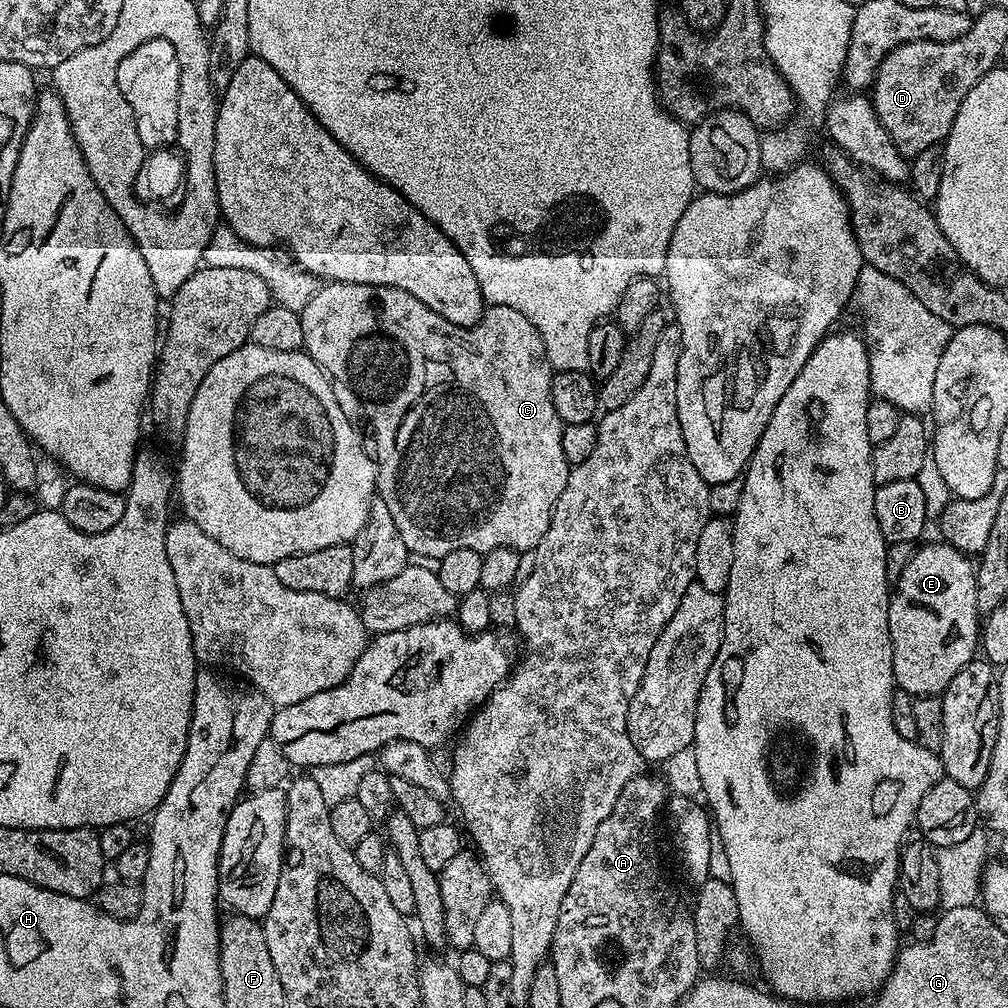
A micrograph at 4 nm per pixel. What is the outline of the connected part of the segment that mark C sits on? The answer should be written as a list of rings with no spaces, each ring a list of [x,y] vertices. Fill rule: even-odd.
[[[328,282],[328,283],[325,283],[325,284],[324,284],[324,285],[323,285],[323,286],[322,286],[322,287],[321,287],[321,288],[320,288],[320,289],[319,289],[319,291],[317,291],[317,292],[316,292],[316,294],[315,294],[315,296],[314,296],[314,298],[313,298],[313,299],[312,299],[312,301],[310,301],[310,303],[309,303],[309,304],[308,304],[308,305],[306,305],[306,307],[305,307],[305,308],[304,308],[304,309],[302,309],[302,311],[301,311],[301,312],[300,312],[300,321],[301,321],[301,322],[302,322],[302,328],[303,328],[303,330],[304,330],[304,342],[305,342],[305,347],[306,347],[306,351],[307,351],[307,353],[308,353],[308,355],[309,355],[309,356],[311,356],[311,357],[312,357],[312,359],[313,359],[313,360],[315,360],[315,361],[316,361],[316,363],[317,363],[317,364],[319,364],[319,365],[320,365],[320,367],[321,367],[321,368],[323,368],[323,369],[324,369],[324,371],[325,371],[325,372],[327,372],[327,373],[329,373],[329,374],[335,374],[335,372],[340,372],[340,371],[342,371],[342,370],[343,370],[343,368],[348,368],[348,372],[349,372],[349,374],[350,374],[350,375],[352,375],[352,380],[353,380],[353,382],[354,382],[354,383],[356,383],[356,388],[357,388],[357,390],[358,390],[358,391],[360,391],[360,392],[361,392],[361,394],[362,394],[362,395],[364,395],[364,396],[365,396],[365,398],[366,398],[366,399],[368,399],[368,400],[369,400],[369,402],[370,402],[370,403],[372,403],[372,404],[377,404],[377,406],[378,406],[378,407],[380,407],[380,408],[384,408],[384,412],[385,412],[385,413],[384,413],[384,412],[376,412],[376,413],[374,413],[374,414],[373,414],[373,416],[372,416],[372,428],[373,428],[373,430],[374,430],[374,431],[376,431],[376,448],[377,448],[377,449],[376,449],[376,448],[375,448],[375,451],[376,451],[376,452],[377,452],[377,453],[378,453],[378,456],[379,456],[379,452],[378,452],[378,451],[380,451],[380,456],[381,456],[381,458],[382,458],[382,459],[384,459],[384,460],[389,460],[389,462],[390,462],[390,463],[392,463],[392,464],[401,464],[401,468],[400,468],[400,508],[401,508],[401,510],[402,510],[402,511],[404,511],[404,516],[405,516],[405,518],[406,518],[406,519],[408,519],[408,525],[407,525],[407,524],[406,524],[406,523],[405,523],[405,524],[404,524],[404,525],[403,525],[403,528],[402,528],[402,535],[403,535],[403,537],[404,537],[404,541],[406,541],[406,543],[407,543],[407,544],[408,544],[408,546],[409,546],[409,549],[411,549],[411,551],[412,551],[412,552],[413,552],[413,553],[416,553],[416,552],[421,552],[421,554],[422,554],[422,555],[424,555],[424,556],[436,556],[436,557],[435,557],[435,558],[442,558],[442,557],[444,557],[444,556],[445,556],[445,555],[446,555],[446,554],[450,554],[450,550],[462,550],[462,549],[463,549],[463,548],[469,548],[469,549],[470,549],[470,550],[478,550],[478,551],[479,551],[479,552],[483,552],[483,553],[485,553],[485,554],[487,554],[487,553],[489,553],[489,552],[493,552],[493,550],[494,550],[494,549],[495,549],[495,548],[514,548],[514,549],[517,549],[517,550],[525,550],[525,549],[524,549],[524,548],[532,548],[532,547],[534,547],[534,546],[535,546],[535,544],[536,544],[536,543],[538,543],[538,542],[539,542],[539,540],[540,540],[540,539],[542,539],[542,538],[543,538],[543,536],[544,536],[544,535],[546,535],[546,534],[547,534],[547,532],[548,532],[548,527],[550,527],[550,526],[551,526],[551,524],[552,524],[552,515],[554,515],[554,514],[555,514],[555,512],[556,512],[556,503],[558,503],[558,502],[559,502],[559,500],[561,500],[561,501],[563,501],[563,500],[564,500],[564,499],[565,499],[565,496],[566,496],[566,493],[567,493],[567,492],[568,492],[568,491],[569,491],[569,488],[570,488],[570,465],[569,465],[569,462],[568,462],[568,454],[567,454],[567,451],[566,451],[566,425],[565,425],[565,423],[564,423],[564,418],[563,418],[563,416],[561,416],[561,415],[560,415],[560,410],[559,410],[559,408],[557,408],[557,406],[556,406],[556,399],[555,399],[555,397],[554,397],[554,396],[553,396],[553,392],[552,392],[552,385],[553,385],[553,381],[554,381],[554,365],[553,365],[553,363],[552,363],[552,357],[551,357],[551,356],[549,356],[549,355],[548,355],[548,345],[547,345],[547,344],[545,344],[545,343],[544,343],[544,337],[543,337],[543,336],[541,336],[541,334],[540,334],[540,331],[538,331],[538,330],[537,330],[537,328],[536,328],[536,327],[534,327],[534,325],[533,325],[533,324],[532,324],[532,323],[531,323],[531,322],[530,322],[530,318],[526,318],[526,314],[522,314],[522,313],[521,313],[521,312],[519,312],[519,311],[518,311],[518,310],[514,310],[514,309],[513,309],[513,308],[511,308],[511,307],[510,307],[510,306],[496,306],[496,307],[493,307],[493,308],[492,308],[492,309],[491,309],[491,311],[489,311],[489,312],[488,312],[488,313],[487,313],[487,316],[486,316],[486,319],[485,319],[485,320],[484,320],[484,321],[483,321],[483,322],[481,322],[481,323],[479,323],[479,324],[477,324],[477,325],[476,325],[476,327],[475,327],[475,328],[463,328],[463,327],[462,327],[462,326],[458,326],[458,325],[457,325],[457,324],[455,324],[455,323],[454,323],[454,322],[450,322],[450,321],[449,321],[449,320],[447,320],[447,319],[446,319],[446,318],[442,318],[442,314],[438,314],[438,313],[437,313],[437,312],[435,312],[435,311],[434,311],[434,310],[430,310],[430,306],[426,306],[426,302],[422,302],[422,301],[421,301],[421,300],[420,300],[420,299],[418,299],[418,298],[417,298],[417,297],[416,297],[416,296],[415,296],[415,295],[414,295],[414,294],[410,294],[410,293],[409,293],[409,292],[407,292],[407,291],[406,291],[406,290],[404,290],[404,289],[402,289],[402,288],[392,288],[392,287],[391,287],[391,286],[389,286],[389,285],[388,285],[388,284],[337,284],[337,283],[335,283],[335,282]]]

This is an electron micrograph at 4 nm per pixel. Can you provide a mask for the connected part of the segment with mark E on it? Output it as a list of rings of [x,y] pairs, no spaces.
[[[939,543],[926,545],[914,564],[905,568],[900,593],[894,596],[892,639],[898,657],[898,680],[903,691],[905,688],[916,696],[912,698],[932,698],[928,696],[951,689],[973,663],[976,652],[978,656],[982,644],[977,565],[954,545]]]

